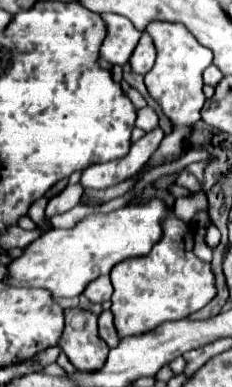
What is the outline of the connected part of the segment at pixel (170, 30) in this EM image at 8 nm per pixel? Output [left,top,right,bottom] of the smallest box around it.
[144,21,212,167]

